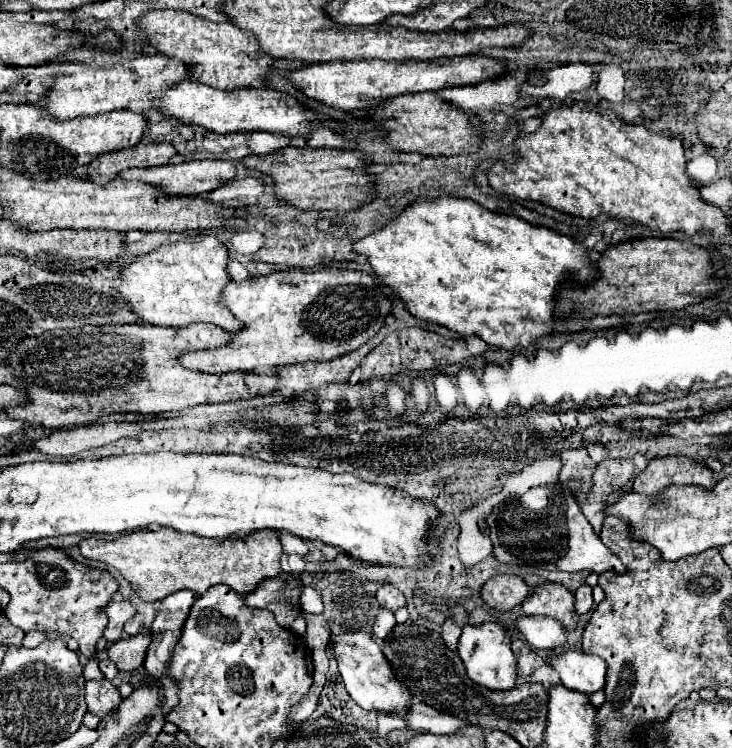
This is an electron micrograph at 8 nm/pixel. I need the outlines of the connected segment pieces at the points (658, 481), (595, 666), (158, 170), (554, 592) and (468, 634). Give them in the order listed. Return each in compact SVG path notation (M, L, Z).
M654 458L646 466L644 472L640 472L634 480L634 490L640 494L656 494L662 492L668 484L682 484L682 486L704 486L712 488L714 474L704 462L696 462L690 458Z
M562 652L548 662L560 676L560 682L576 692L596 692L604 688L606 662L598 656L588 656L584 652Z
M200 160L200 162L182 162L182 164L166 164L166 166L154 166L154 168L128 168L118 174L124 180L138 180L152 184L154 188L162 188L166 196L196 196L202 192L210 192L218 186L222 186L226 180L234 176L234 164L220 162L220 160Z
M544 582L530 588L530 596L520 604L524 614L542 614L556 618L566 630L574 630L578 624L578 614L574 610L574 596L562 588L562 584Z
M498 622L484 624L464 624L458 654L464 662L464 668L476 684L482 684L490 690L510 690L516 684L516 656L512 652L512 640L508 630Z

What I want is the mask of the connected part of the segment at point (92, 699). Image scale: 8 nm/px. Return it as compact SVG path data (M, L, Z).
M110 680L86 682L86 706L88 706L88 712L96 714L98 718L114 714L114 710L120 706L120 702L122 702L122 696L120 696L118 688Z

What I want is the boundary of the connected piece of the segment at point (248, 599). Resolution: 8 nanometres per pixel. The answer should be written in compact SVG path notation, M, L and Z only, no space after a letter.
M282 572L272 580L262 580L250 594L244 596L246 606L252 608L266 608L276 616L276 622L282 628L288 628L290 622L300 612L300 594L302 582L294 574Z

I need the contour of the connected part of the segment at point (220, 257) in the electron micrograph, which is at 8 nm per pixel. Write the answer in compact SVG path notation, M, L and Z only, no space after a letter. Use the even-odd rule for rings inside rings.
M198 234L178 242L166 242L158 250L136 256L118 272L120 284L114 290L126 300L130 310L144 322L156 326L186 326L194 322L210 322L236 332L242 324L228 308L218 304L218 294L228 284L228 248L212 234Z

